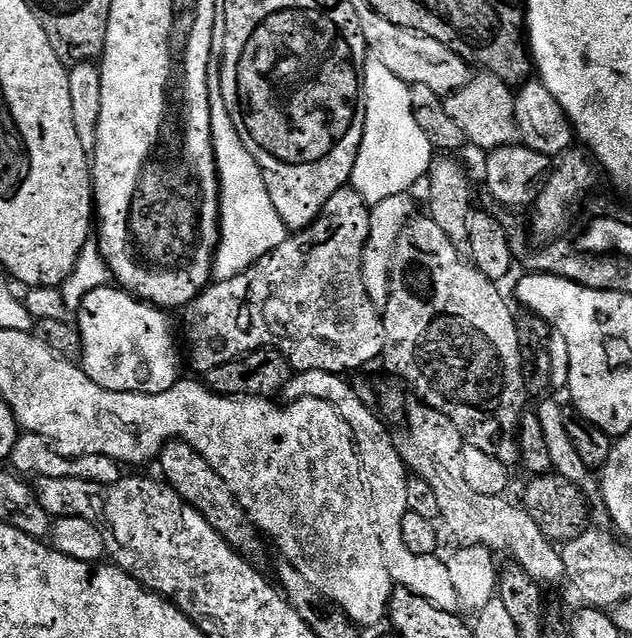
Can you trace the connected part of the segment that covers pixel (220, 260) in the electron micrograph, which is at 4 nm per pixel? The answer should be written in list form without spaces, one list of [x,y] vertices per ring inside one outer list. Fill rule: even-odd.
[[[220,104],[211,105],[211,132],[213,151],[217,157],[217,179],[221,181],[221,240],[217,243],[217,256],[213,260],[213,272],[218,279],[233,278],[251,268],[263,256],[267,256],[279,244],[283,244],[287,231],[263,180],[255,156],[247,152],[227,108]]]

